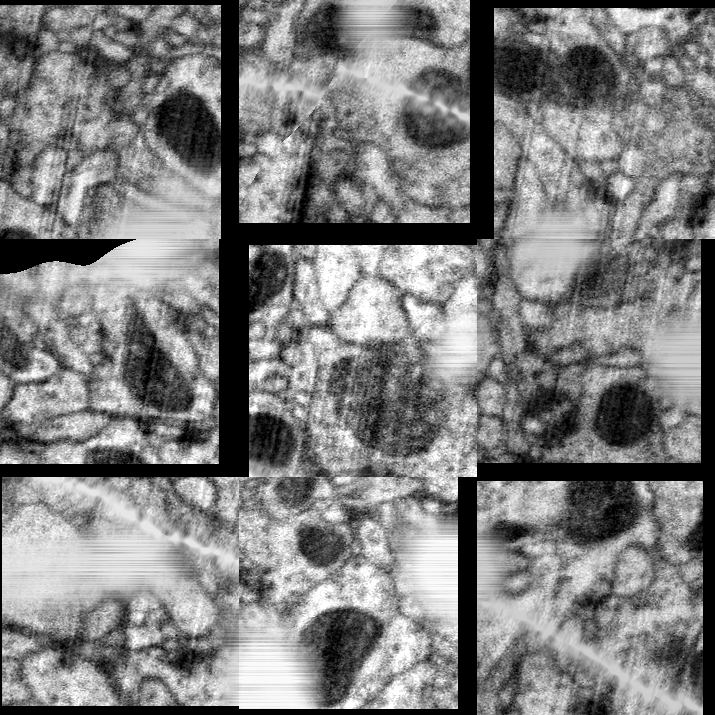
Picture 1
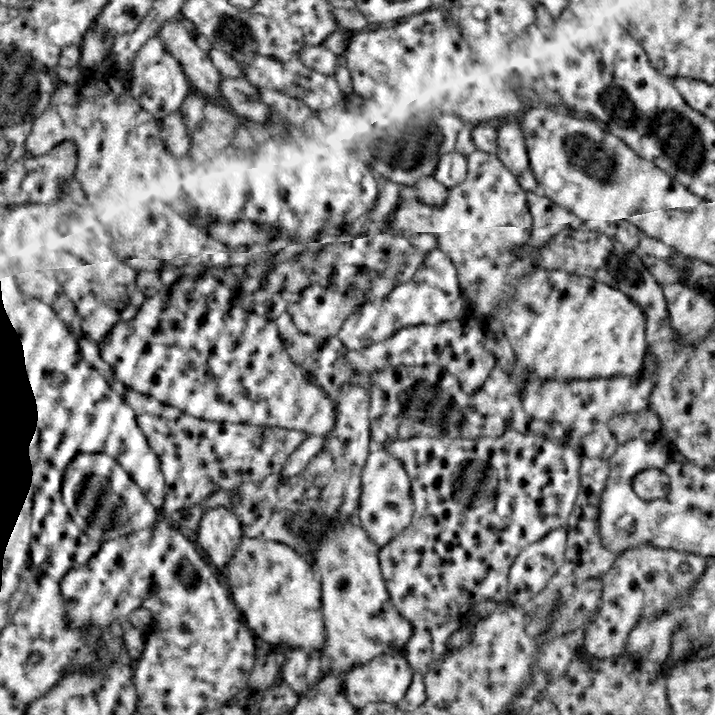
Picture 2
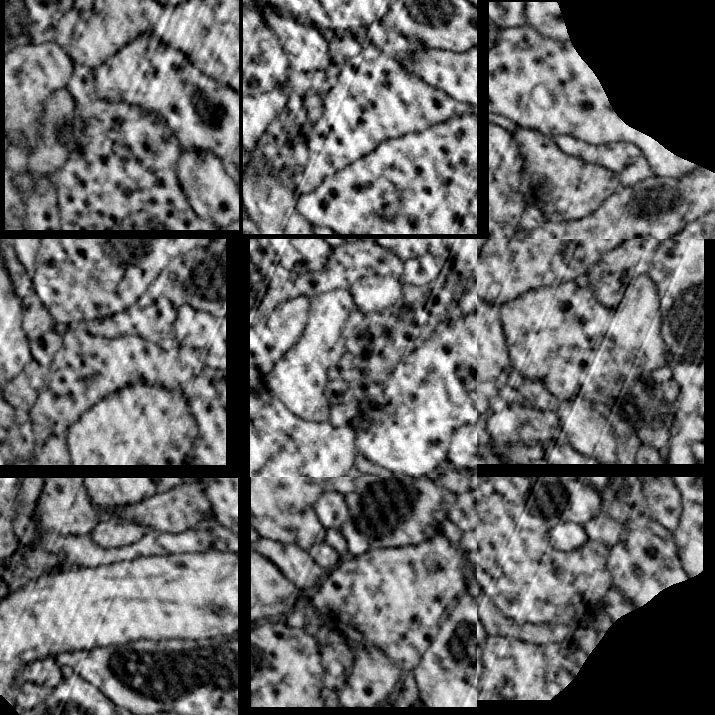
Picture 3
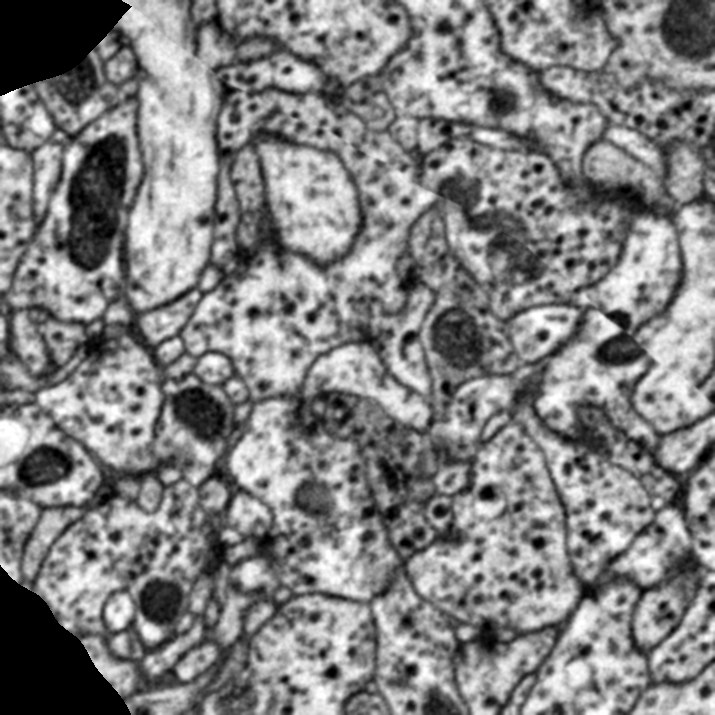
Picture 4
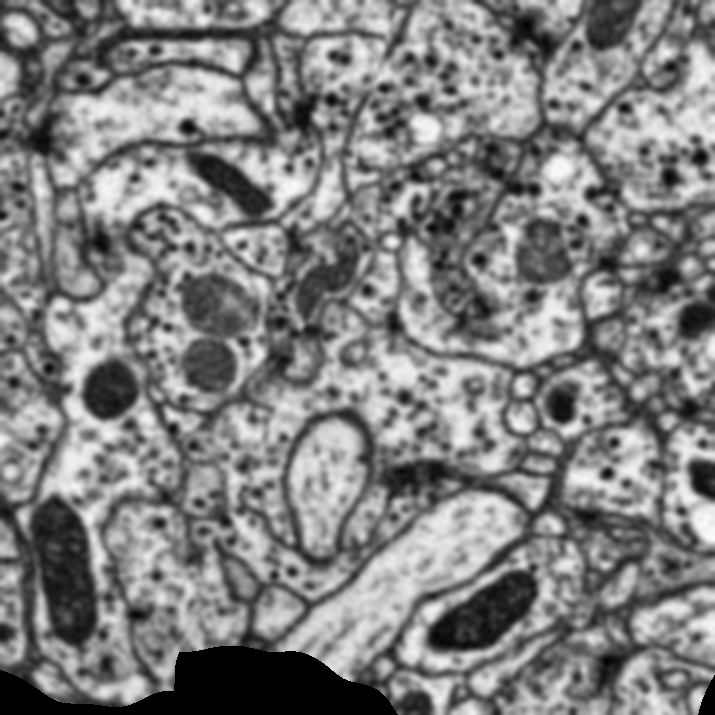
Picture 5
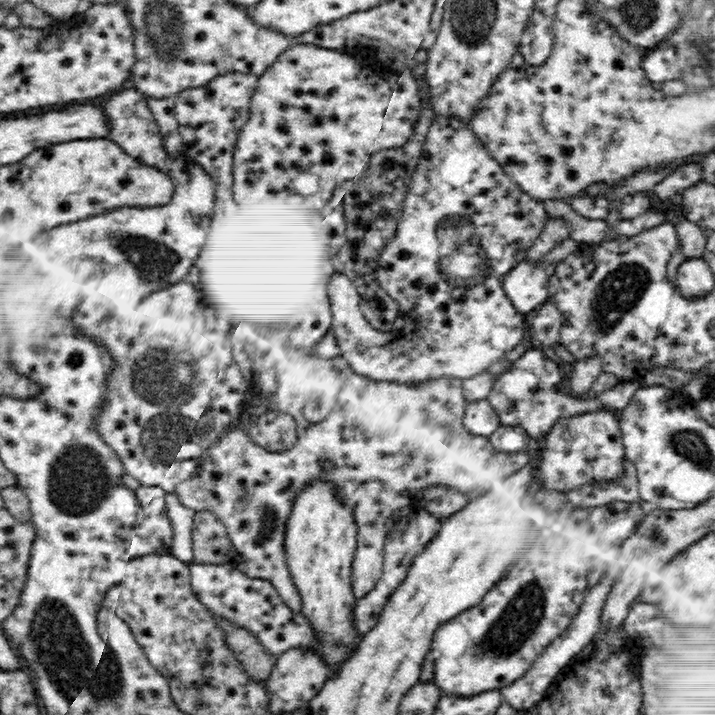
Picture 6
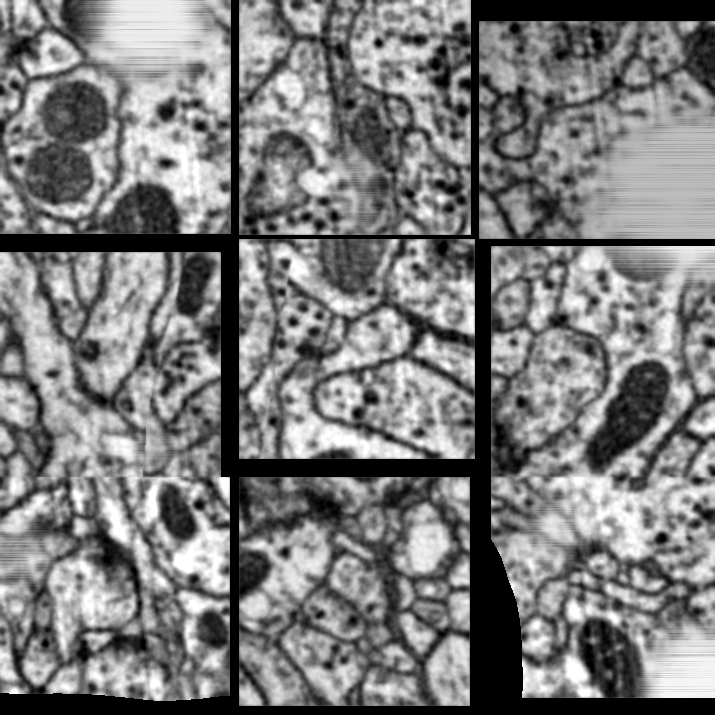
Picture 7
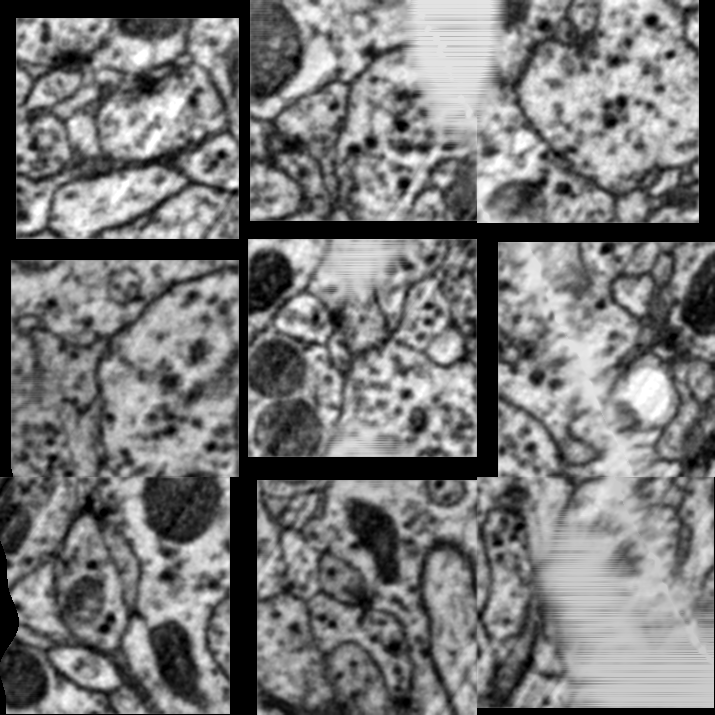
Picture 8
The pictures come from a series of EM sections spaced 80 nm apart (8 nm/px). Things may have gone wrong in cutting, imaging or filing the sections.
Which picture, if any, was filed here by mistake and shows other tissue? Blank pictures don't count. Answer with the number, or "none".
1

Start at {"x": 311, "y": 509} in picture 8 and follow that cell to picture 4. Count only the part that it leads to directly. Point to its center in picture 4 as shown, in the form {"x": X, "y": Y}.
{"x": 432, "y": 133}

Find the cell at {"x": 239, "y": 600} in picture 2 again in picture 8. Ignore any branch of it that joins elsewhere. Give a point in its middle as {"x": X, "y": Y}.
{"x": 201, "y": 229}

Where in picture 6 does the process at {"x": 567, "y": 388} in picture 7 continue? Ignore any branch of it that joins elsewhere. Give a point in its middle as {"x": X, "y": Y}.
{"x": 154, "y": 596}

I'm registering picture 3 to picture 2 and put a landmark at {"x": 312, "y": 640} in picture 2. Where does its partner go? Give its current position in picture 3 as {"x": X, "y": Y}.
{"x": 180, "y": 20}

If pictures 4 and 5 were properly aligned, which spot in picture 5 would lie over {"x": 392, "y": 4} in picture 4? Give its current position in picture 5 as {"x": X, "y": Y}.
{"x": 116, "y": 541}

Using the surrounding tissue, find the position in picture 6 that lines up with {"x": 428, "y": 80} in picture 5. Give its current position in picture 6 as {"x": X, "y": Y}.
{"x": 298, "y": 134}

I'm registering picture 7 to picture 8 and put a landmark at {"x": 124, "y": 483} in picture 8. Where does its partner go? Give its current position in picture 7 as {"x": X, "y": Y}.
{"x": 202, "y": 215}

